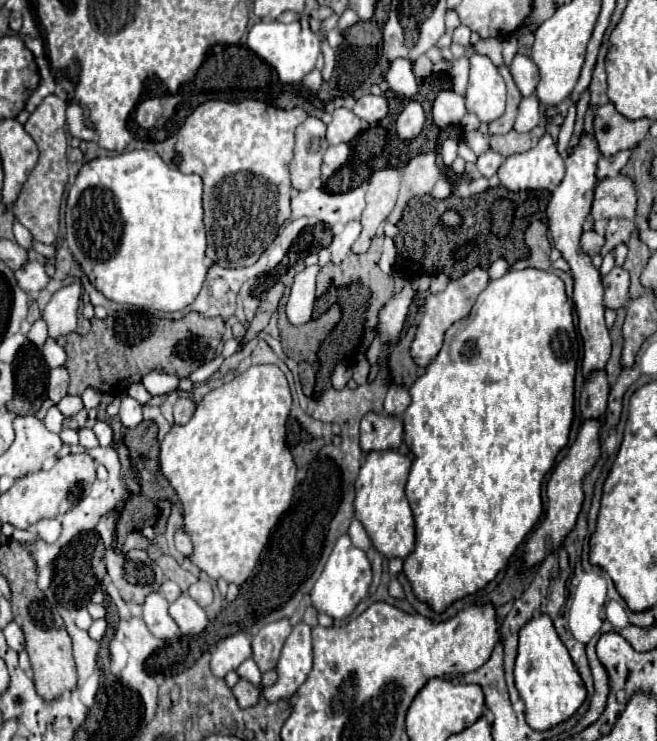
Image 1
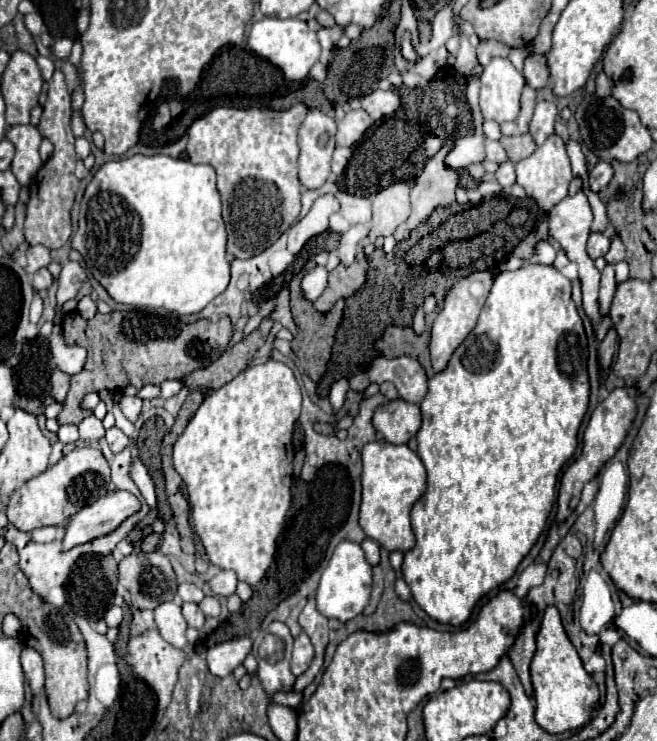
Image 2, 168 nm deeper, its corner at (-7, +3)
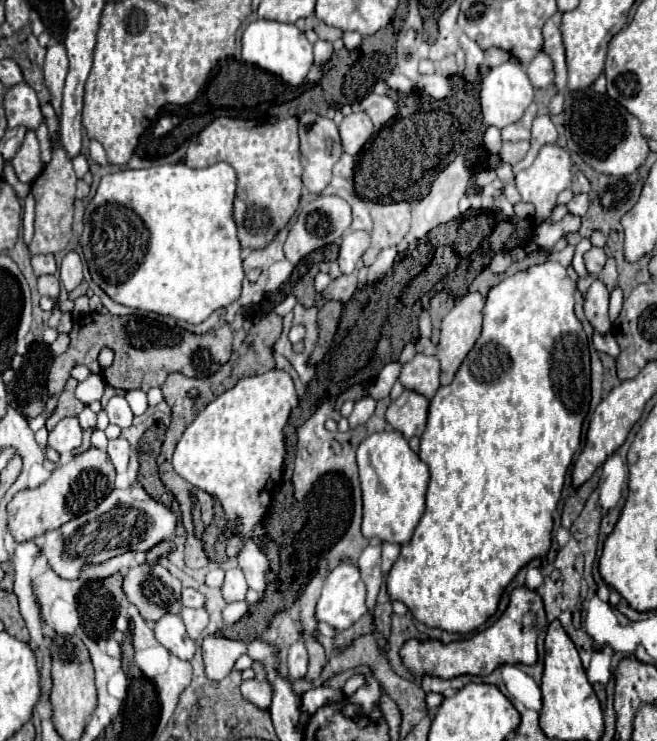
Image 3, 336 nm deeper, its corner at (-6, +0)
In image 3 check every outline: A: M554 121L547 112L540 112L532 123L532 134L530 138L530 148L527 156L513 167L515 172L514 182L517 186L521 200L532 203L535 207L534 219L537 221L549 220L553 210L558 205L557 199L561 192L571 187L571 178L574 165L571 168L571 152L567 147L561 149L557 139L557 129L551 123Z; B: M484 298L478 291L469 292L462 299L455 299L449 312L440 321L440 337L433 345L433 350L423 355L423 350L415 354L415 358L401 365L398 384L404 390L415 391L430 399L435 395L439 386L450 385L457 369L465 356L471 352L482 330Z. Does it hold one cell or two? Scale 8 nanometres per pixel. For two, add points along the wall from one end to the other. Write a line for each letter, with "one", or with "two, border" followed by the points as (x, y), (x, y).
A: two, border (558, 142), (545, 144), (538, 151), (531, 164), (519, 169), (515, 173)
B: two, border (430, 351), (438, 360), (440, 385)

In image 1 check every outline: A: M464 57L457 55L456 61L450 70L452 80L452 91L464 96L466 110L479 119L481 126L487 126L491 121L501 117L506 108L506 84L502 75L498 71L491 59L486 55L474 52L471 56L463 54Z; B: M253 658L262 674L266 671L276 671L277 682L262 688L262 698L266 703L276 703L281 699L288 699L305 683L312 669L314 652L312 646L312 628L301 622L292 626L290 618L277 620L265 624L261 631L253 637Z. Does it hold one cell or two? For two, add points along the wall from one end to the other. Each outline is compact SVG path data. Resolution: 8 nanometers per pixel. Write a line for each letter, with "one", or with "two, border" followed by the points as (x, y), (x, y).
A: two, border (468, 56), (469, 72), (464, 95)
B: two, border (293, 626), (282, 644), (275, 670)

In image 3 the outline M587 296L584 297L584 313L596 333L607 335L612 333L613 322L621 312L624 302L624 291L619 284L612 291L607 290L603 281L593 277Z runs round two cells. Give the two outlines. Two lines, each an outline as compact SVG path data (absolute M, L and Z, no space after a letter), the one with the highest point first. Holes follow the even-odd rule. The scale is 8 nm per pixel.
M593 277L587 296L584 297L584 313L596 333L607 335L612 333L612 322L609 318L610 291L603 281Z
M619 284L613 287L610 292L610 304L609 304L609 318L611 318L611 322L613 323L616 320L616 317L619 316L621 312L622 305L624 302L624 291L622 291L622 287Z

